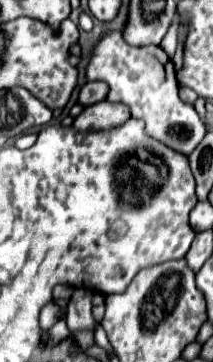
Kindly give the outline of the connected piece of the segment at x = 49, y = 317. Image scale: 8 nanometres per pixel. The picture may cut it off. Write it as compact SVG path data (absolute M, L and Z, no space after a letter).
M50 301L48 305L44 305L44 309L40 313L40 327L50 329L56 323L56 317L58 317L58 305L56 305L56 301Z

